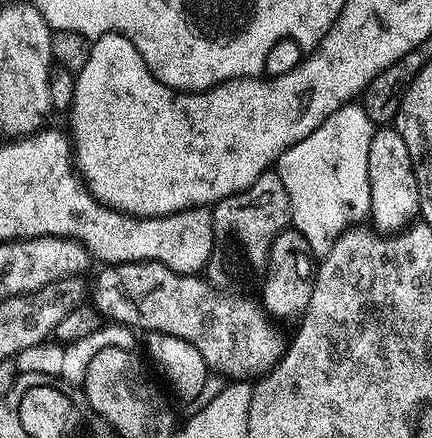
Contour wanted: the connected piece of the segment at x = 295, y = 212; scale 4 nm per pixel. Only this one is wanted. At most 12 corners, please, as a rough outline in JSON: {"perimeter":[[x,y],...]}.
{"perimeter":[[362,105],[279,157],[290,225],[323,259],[370,215]]}

